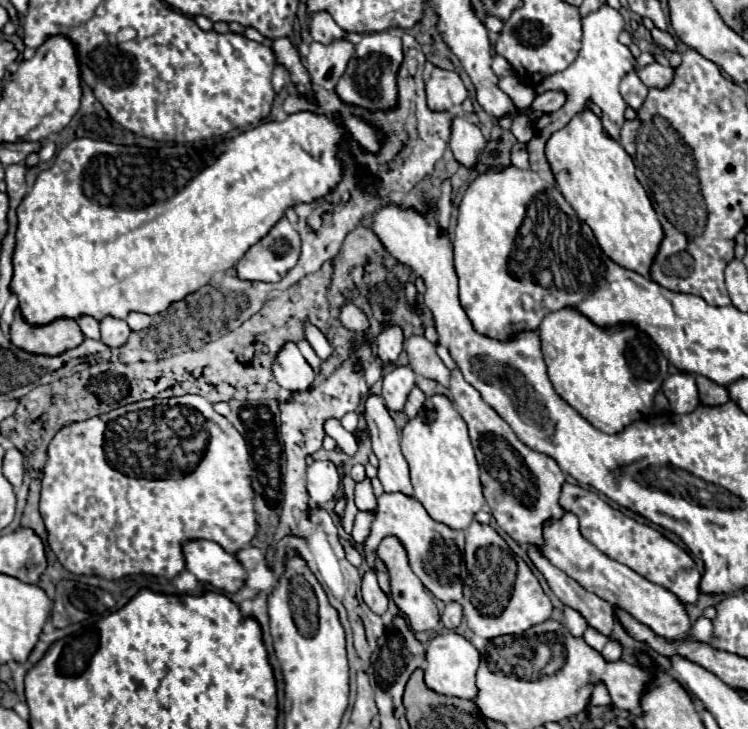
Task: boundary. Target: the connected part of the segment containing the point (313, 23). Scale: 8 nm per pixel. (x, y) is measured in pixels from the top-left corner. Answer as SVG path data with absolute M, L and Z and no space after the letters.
M317 11L309 17L309 31L311 37L319 43L329 43L337 37L347 37L347 33L333 21L333 17L327 11Z

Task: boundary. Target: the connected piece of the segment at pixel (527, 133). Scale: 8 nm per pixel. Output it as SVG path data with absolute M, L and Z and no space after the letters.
M517 115L513 119L511 132L518 142L526 144L532 139L535 130L528 116Z

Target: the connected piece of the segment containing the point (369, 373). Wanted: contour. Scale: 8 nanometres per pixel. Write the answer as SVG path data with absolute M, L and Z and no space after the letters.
M375 357L367 369L365 369L365 383L371 387L375 381L379 381L383 377L383 361L379 357Z

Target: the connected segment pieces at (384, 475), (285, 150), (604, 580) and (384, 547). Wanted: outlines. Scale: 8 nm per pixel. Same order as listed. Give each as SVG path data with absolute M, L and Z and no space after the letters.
M369 393L367 401L365 401L365 421L367 421L367 431L369 431L369 439L373 443L373 453L377 455L379 459L379 481L383 483L383 489L387 493L395 493L395 491L401 491L405 495L413 495L413 487L411 487L411 481L409 481L409 467L407 467L407 461L399 449L399 433L397 433L397 427L395 427L395 421L389 413L389 409L385 407L385 401L381 395L375 395L375 393Z
M295 113L289 115L285 121L269 121L269 123L261 123L255 129L249 129L241 135L235 135L231 139L213 143L209 147L201 145L163 145L161 151L147 151L141 147L125 147L125 145L113 145L107 141L97 141L97 139L75 139L69 145L65 145L57 157L55 163L41 171L33 189L27 193L27 197L21 201L19 209L17 209L17 217L19 217L19 227L17 227L17 245L15 245L15 255L13 255L13 281L11 281L11 291L19 297L19 309L21 313L25 313L25 321L33 321L33 325L45 325L49 321L53 321L53 317L73 317L79 319L81 315L91 315L97 321L101 321L103 317L111 315L117 319L125 319L127 313L131 311L141 311L147 315L157 315L163 313L171 303L181 301L185 295L201 289L203 285L209 283L209 279L219 273L219 271L227 271L231 269L245 253L251 245L255 245L261 237L265 237L269 233L269 229L283 217L287 207L293 207L295 203L309 203L315 201L317 197L323 197L325 193L329 193L329 189L333 189L333 185L337 185L337 181L341 181L341 163L335 157L337 153L337 143L341 141L343 131L351 131L353 139L357 139L365 149L375 151L379 149L381 143L381 133L377 133L371 125L367 125L365 121L357 119L357 117L343 117L345 127L337 127L333 125L325 115L313 115L313 113Z
M567 513L561 521L553 521L553 525L545 525L545 545L541 545L539 549L555 567L559 567L579 585L583 585L591 593L597 593L597 597L619 605L623 611L627 611L637 621L647 625L659 637L667 639L669 643L689 639L691 621L685 603L669 589L647 581L627 565L621 565L605 557L595 545L585 541L579 533L579 521L575 513Z
M385 537L381 541L381 545L377 547L377 555L383 559L383 563L387 567L387 573L391 577L391 595L393 595L399 611L407 617L409 625L413 625L413 631L435 629L437 623L439 623L437 605L433 601L433 595L421 585L417 575L409 569L409 563L407 563L407 557L405 557L405 549L401 549L401 543L395 537Z

